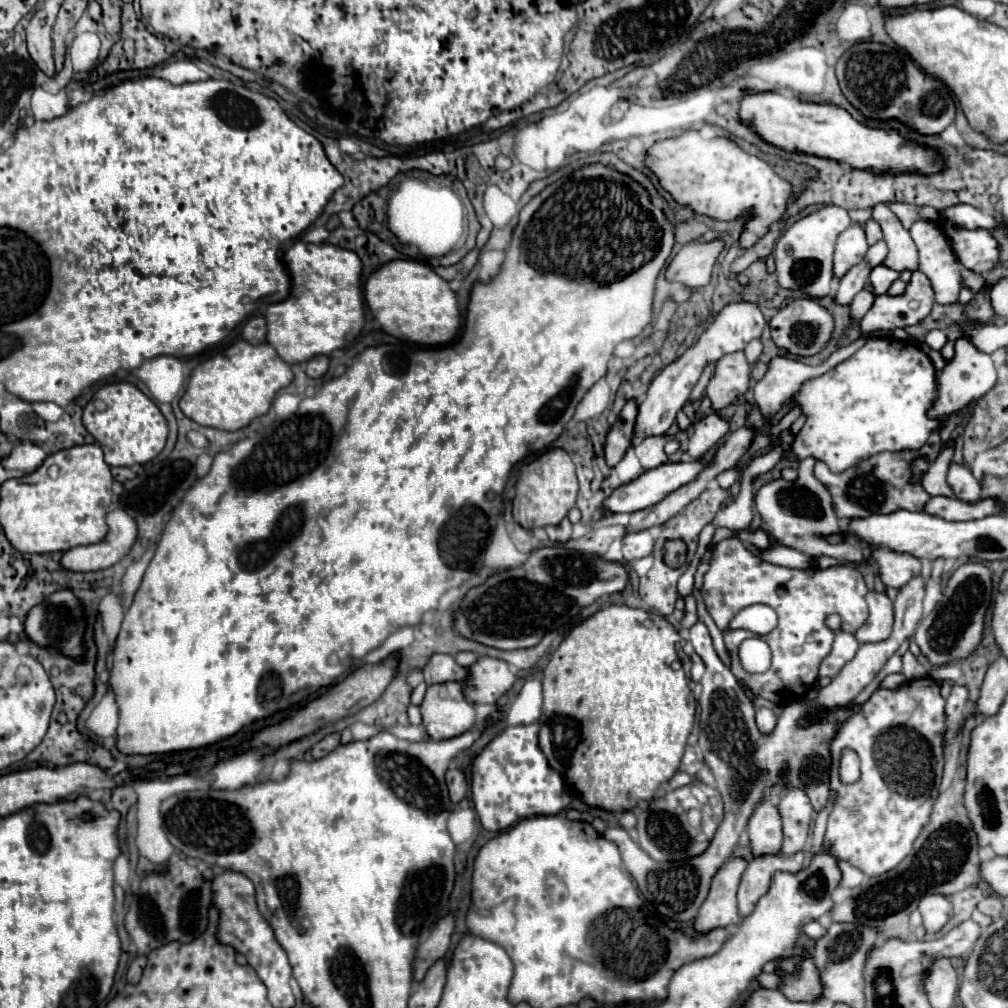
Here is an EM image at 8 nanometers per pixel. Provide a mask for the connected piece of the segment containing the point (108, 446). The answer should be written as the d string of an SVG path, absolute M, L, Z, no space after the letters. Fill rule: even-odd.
M129 382L109 384L97 390L83 410L83 424L101 444L109 466L133 466L153 460L165 448L169 432L157 404Z

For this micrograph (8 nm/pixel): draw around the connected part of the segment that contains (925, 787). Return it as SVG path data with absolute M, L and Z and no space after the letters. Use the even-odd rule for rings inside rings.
M933 678L909 680L897 690L879 688L839 730L831 742L831 790L839 792L835 808L827 822L825 848L839 860L863 870L869 876L879 876L893 870L913 848L921 828L929 822L937 788L943 776L943 734L945 734L945 700L939 694L939 684ZM843 750L853 750L861 760L861 778L853 784L843 784L839 778L839 760Z

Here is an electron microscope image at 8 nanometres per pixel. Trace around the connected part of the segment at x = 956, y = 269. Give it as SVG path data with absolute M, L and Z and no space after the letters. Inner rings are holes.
M919 220L919 222L915 222L911 226L909 232L911 232L913 242L917 244L917 250L919 250L919 270L923 274L927 274L927 278L931 280L933 290L935 290L935 300L939 304L953 304L953 302L957 302L957 296L959 296L959 290L961 290L963 284L967 284L973 292L979 292L983 288L985 278L981 274L975 274L975 272L971 272L971 270L967 270L965 266L959 264L959 260L955 258L949 242L945 238L945 234L941 232L941 228L937 224Z

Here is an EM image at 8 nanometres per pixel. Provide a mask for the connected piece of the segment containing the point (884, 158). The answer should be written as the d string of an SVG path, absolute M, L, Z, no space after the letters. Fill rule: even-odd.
M761 92L743 96L739 116L741 120L751 122L767 142L789 152L797 150L823 158L833 158L837 162L845 162L861 170L871 170L875 174L881 172L933 174L943 170L943 160L939 152L907 142L895 130L867 128L857 120L853 120L847 110L837 108L833 104L813 104L813 102L801 102L799 98L793 96L783 96L779 92ZM933 158L937 158L937 164L933 164Z

